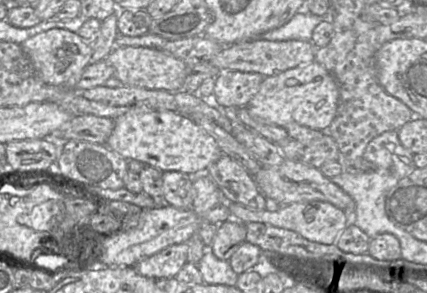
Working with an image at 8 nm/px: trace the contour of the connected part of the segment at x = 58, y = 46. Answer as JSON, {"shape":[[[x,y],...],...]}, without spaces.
{"shape":[[[52,28],[38,33],[21,44],[29,57],[38,77],[47,84],[75,88],[84,69],[91,63],[92,45],[85,42],[78,33],[63,28]]]}

